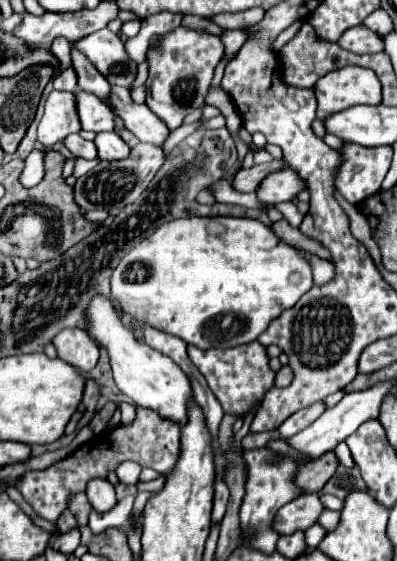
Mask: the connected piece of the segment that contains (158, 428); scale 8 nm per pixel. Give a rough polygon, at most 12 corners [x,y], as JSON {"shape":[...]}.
{"shape":[[137,407],[63,461],[23,475],[17,489],[55,523],[69,495],[121,461],[169,473],[179,425]]}

